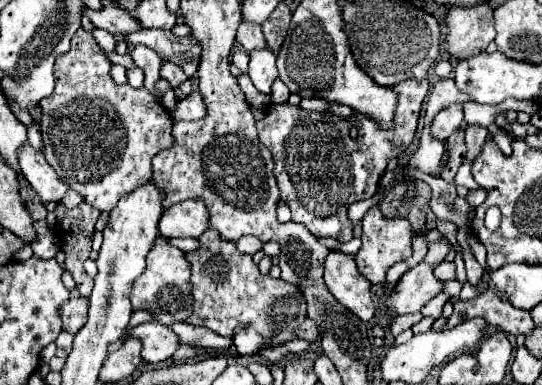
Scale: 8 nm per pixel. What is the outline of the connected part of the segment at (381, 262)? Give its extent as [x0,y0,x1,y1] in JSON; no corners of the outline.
[355,205,413,284]

